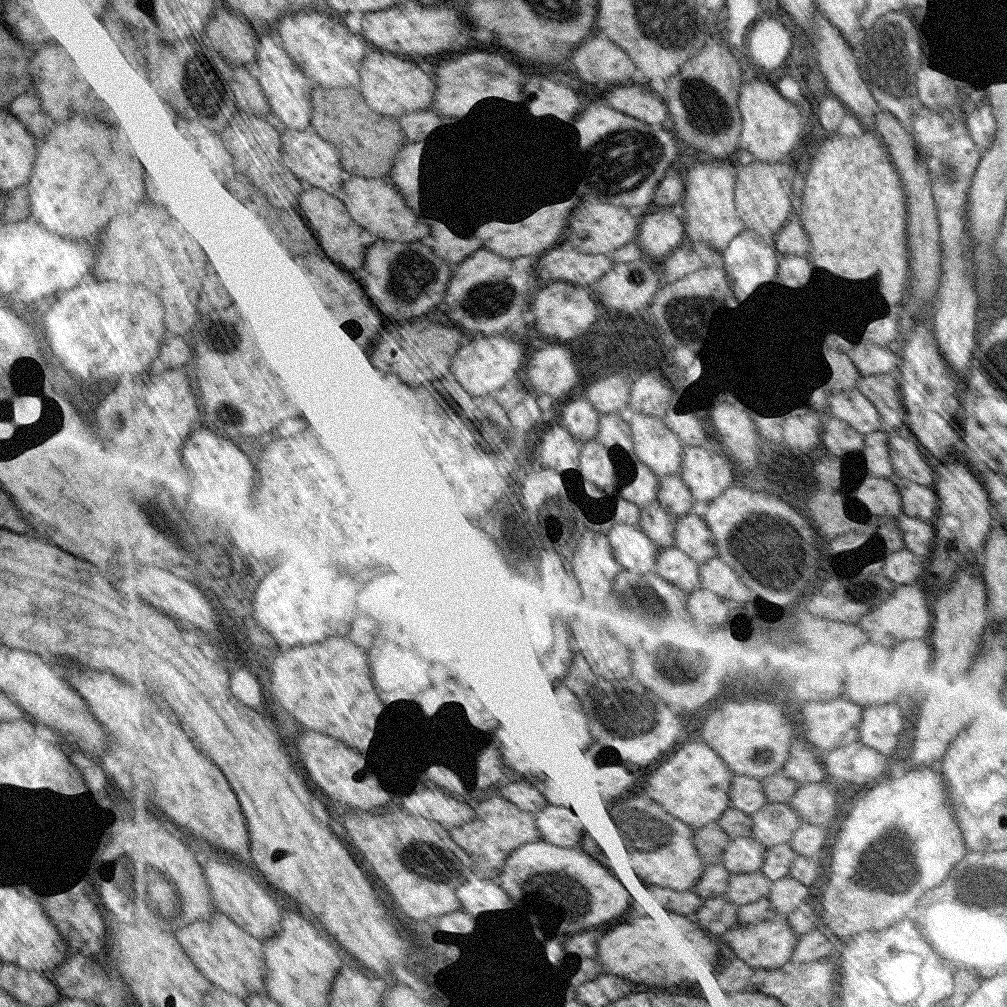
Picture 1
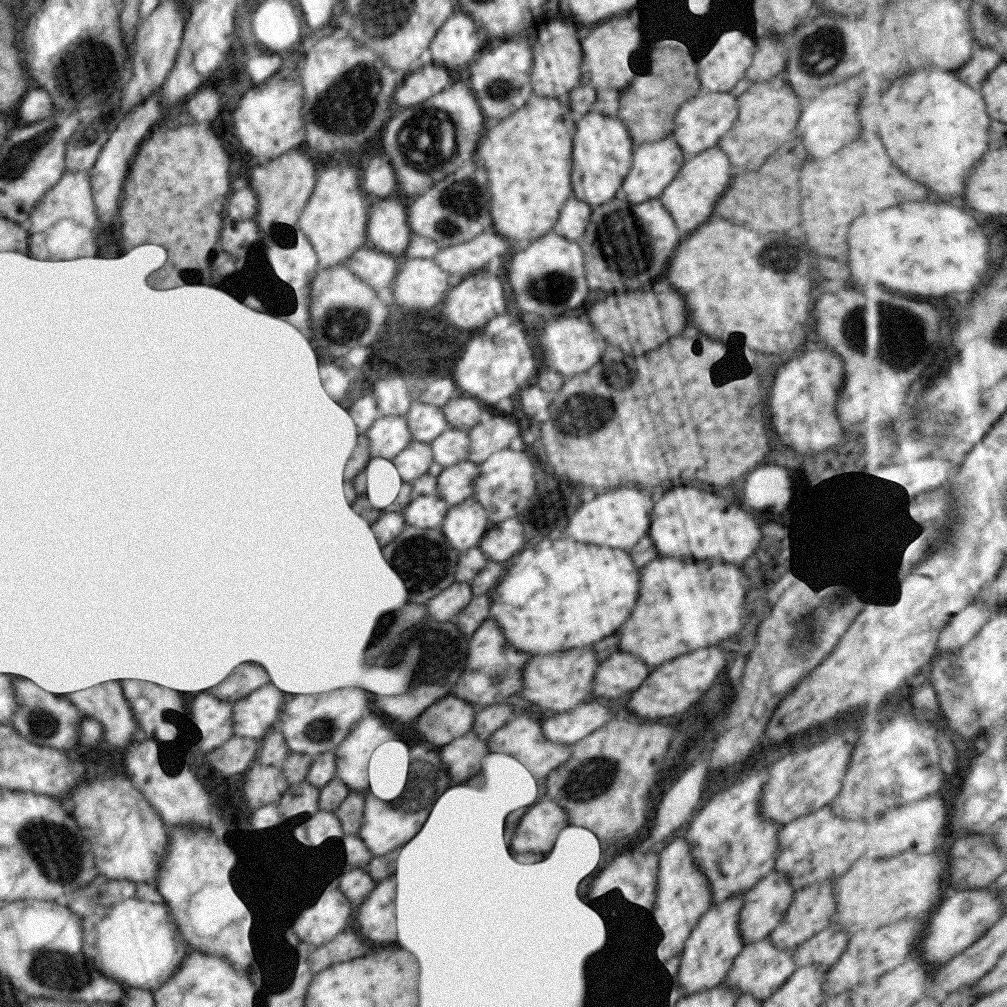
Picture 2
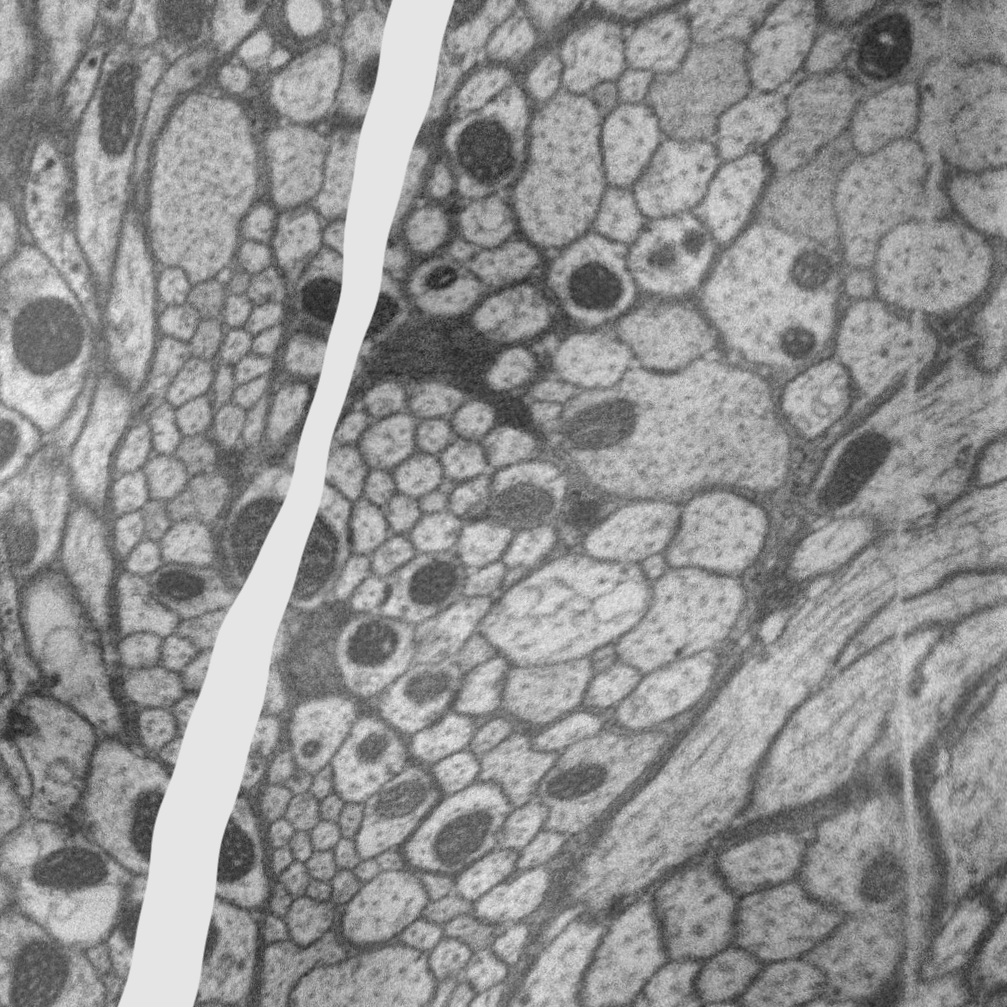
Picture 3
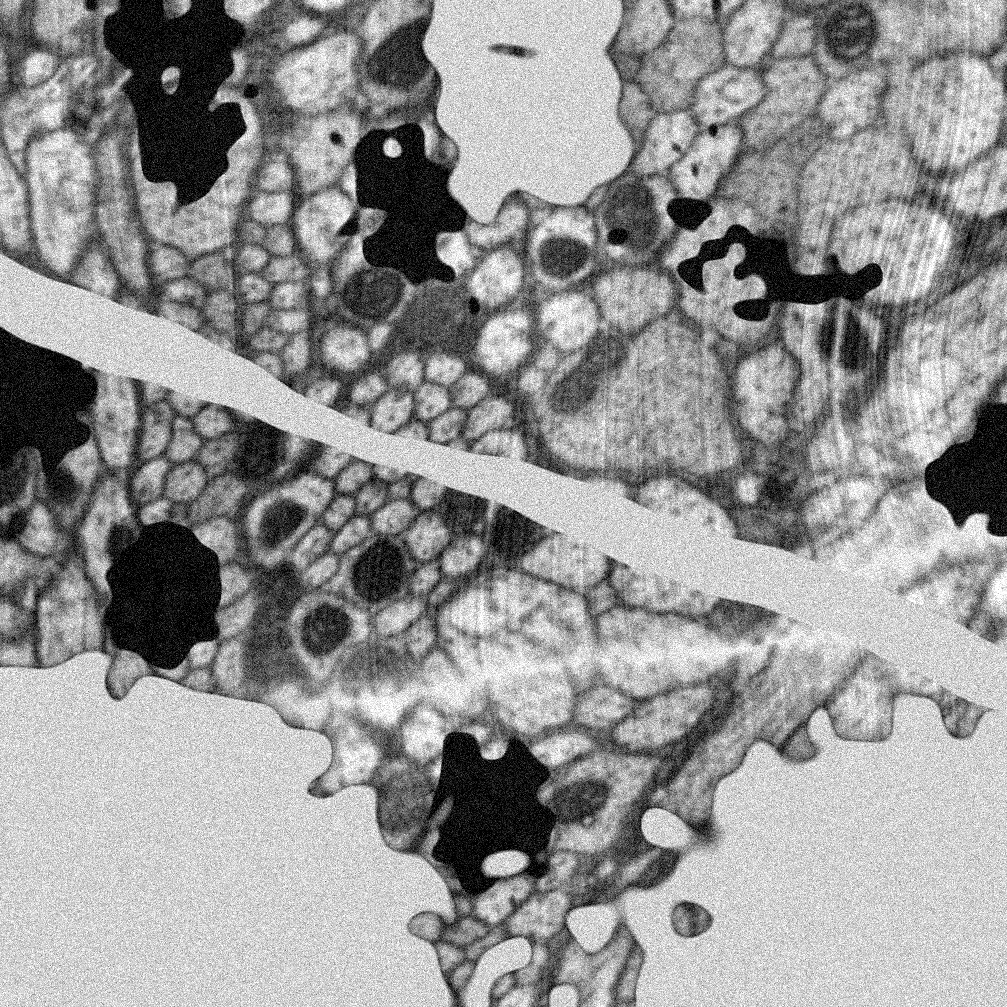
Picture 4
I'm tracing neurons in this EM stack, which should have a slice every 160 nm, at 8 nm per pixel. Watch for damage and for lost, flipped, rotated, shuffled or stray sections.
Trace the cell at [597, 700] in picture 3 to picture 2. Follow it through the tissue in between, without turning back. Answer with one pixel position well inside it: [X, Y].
[620, 675]

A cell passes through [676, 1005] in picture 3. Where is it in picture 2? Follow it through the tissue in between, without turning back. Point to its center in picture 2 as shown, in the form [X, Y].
[714, 943]

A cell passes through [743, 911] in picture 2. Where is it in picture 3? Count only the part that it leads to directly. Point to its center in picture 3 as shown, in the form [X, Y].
[724, 977]

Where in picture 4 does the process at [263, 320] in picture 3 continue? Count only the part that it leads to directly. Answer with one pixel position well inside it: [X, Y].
[293, 269]

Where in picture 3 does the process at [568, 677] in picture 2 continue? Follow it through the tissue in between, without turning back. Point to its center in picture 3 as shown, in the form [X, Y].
[546, 694]

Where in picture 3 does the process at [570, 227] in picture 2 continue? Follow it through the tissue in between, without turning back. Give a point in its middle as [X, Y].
[620, 221]

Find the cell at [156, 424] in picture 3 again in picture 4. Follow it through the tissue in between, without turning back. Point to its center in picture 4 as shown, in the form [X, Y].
[186, 444]

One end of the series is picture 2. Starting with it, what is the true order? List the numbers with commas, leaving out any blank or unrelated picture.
2, 4, 1, 3

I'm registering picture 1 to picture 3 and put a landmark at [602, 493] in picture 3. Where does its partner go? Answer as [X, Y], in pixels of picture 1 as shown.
[500, 507]

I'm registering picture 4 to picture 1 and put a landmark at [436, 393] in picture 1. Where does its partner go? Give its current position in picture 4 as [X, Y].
[607, 337]

